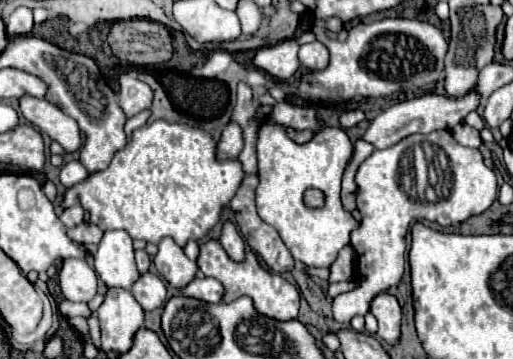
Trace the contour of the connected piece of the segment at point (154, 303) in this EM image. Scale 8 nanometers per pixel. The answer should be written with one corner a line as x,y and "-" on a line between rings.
146,272
140,274
138,280
132,284
132,294
144,310
154,310
160,308
166,300
166,286
158,274

